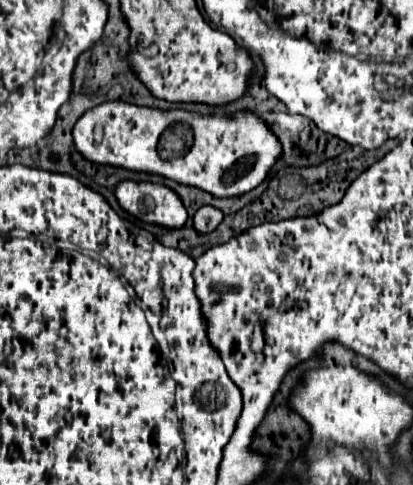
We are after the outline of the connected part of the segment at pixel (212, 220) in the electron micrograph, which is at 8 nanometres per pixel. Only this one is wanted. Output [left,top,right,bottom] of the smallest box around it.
[194,206,222,234]

